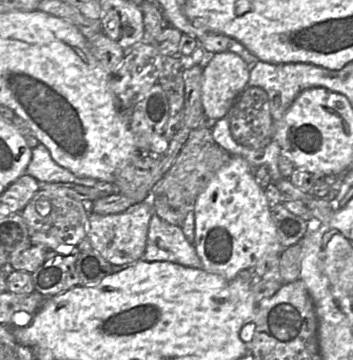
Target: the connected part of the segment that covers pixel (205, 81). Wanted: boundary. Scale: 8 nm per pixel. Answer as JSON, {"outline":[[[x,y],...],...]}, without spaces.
{"outline":[[[218,52],[203,67],[201,101],[206,118],[218,120],[231,109],[237,97],[246,89],[249,67],[233,52]]]}

